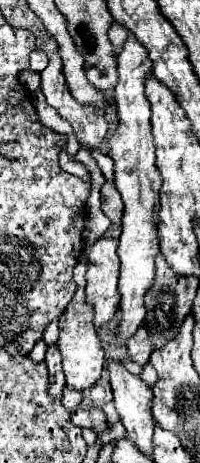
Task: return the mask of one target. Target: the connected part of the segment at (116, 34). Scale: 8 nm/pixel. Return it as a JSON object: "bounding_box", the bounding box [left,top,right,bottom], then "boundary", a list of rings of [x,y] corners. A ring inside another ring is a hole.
{"bounding_box":[108,23,124,55],"boundary":[[[114,23],[110,27],[110,31],[108,31],[108,37],[110,37],[112,45],[114,45],[114,55],[118,55],[122,51],[122,43],[124,43],[124,27],[118,25],[118,23]]]}

